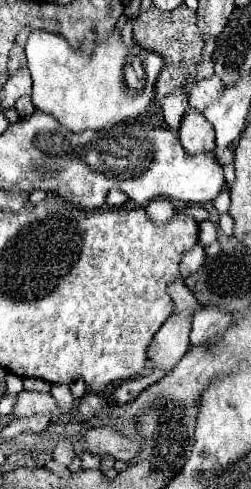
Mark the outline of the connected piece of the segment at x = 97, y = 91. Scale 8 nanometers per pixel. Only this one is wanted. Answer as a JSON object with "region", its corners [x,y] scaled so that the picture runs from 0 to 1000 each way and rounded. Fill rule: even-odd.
{"region":[[[131,61],[108,78],[100,106],[108,106],[124,160],[131,160],[124,200],[131,200],[139,221],[171,225],[187,233],[211,233],[283,270],[331,270],[355,262],[434,262],[434,258],[458,258],[474,249],[498,249],[498,245],[538,241],[562,229],[578,229],[610,204],[618,168],[625,168],[625,155],[649,135],[649,127],[641,127],[641,119],[625,119],[625,110],[610,110],[546,90],[506,94],[482,82],[482,70],[466,61],[418,70],[418,90],[394,90],[371,110],[331,110],[315,102],[291,102],[291,94],[275,94],[275,86],[235,70],[203,70],[179,61]],[[514,131],[522,131],[522,184],[514,184],[506,155],[498,155],[498,143]]]}

